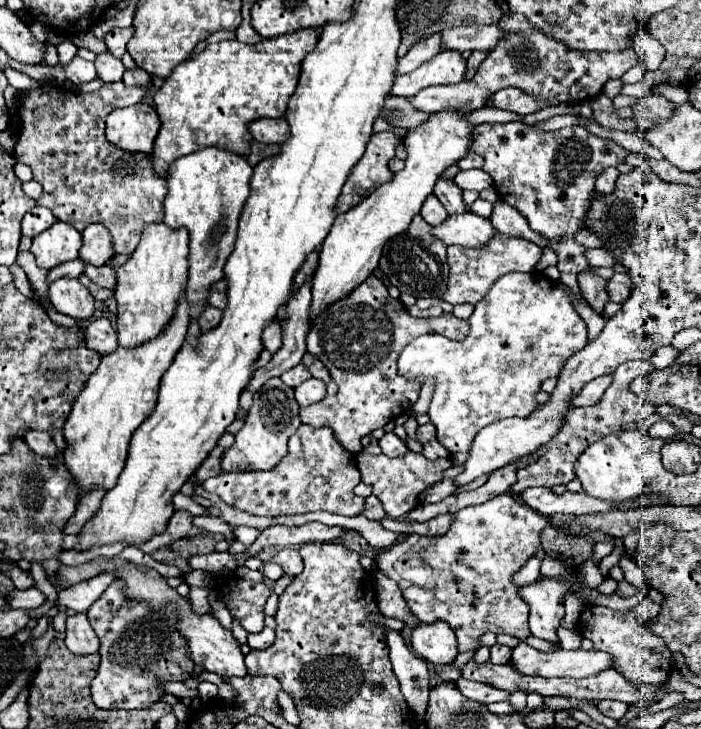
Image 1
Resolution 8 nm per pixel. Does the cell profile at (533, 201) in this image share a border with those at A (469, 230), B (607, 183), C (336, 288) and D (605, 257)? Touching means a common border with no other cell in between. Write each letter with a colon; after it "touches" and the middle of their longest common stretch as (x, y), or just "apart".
A: apart
B: touches (600, 172)
C: touches (472, 138)
D: touches (586, 258)

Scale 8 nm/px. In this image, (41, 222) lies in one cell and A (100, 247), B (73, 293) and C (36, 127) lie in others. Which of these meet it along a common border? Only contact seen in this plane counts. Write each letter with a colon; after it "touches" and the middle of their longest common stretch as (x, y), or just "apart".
A: apart
B: apart
C: touches (49, 210)

